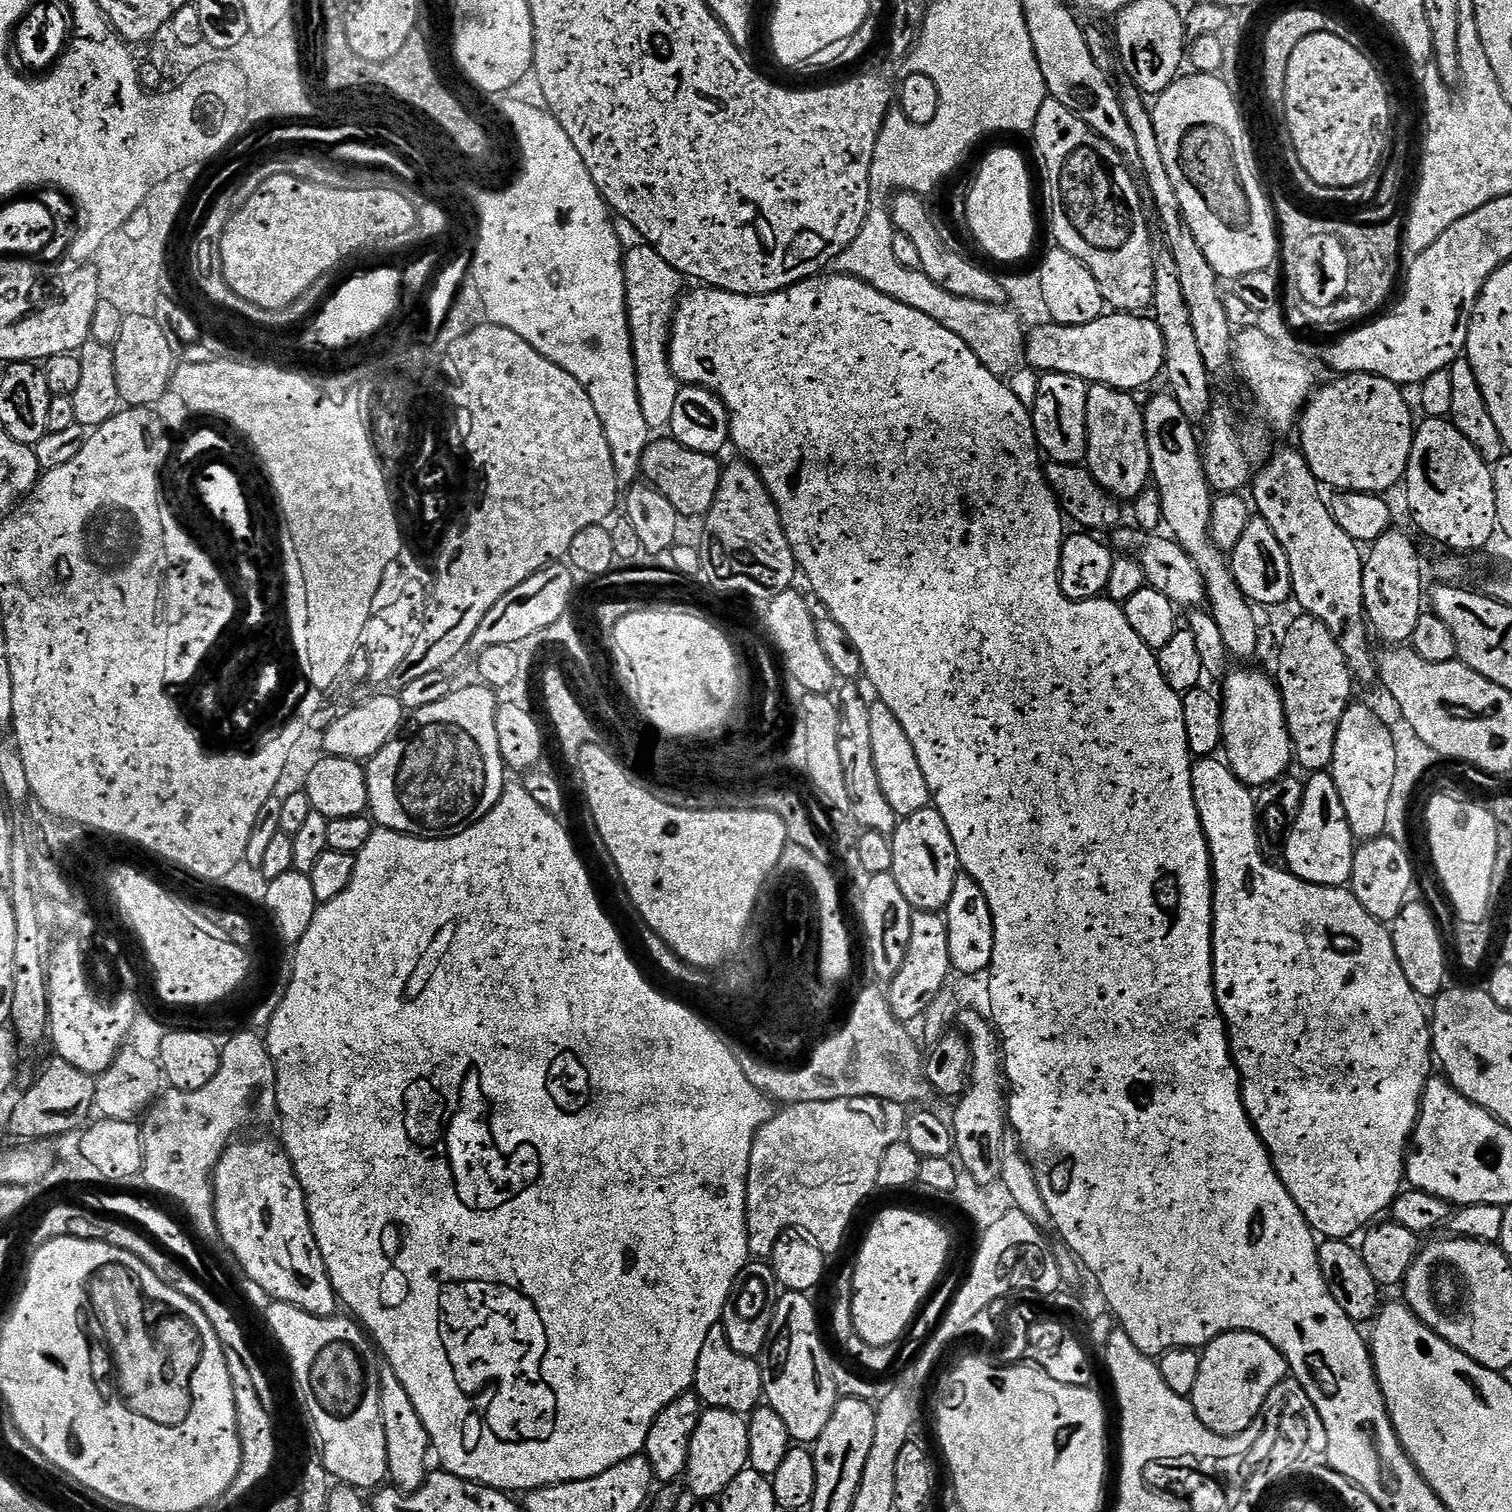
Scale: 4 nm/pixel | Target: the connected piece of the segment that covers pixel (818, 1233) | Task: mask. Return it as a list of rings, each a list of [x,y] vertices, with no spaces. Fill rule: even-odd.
[[[873,1096],[862,1098],[838,1098],[830,1102],[802,1102],[801,1104],[790,1104],[779,1109],[780,1113],[773,1115],[765,1124],[760,1126],[758,1134],[752,1143],[750,1150],[750,1162],[748,1163],[748,1251],[753,1257],[771,1257],[774,1246],[783,1232],[789,1232],[792,1228],[798,1228],[801,1232],[809,1235],[815,1240],[816,1245],[826,1254],[836,1252],[844,1244],[848,1236],[848,1227],[860,1208],[860,1203],[878,1188],[878,1170],[882,1166],[882,1158],[905,1135],[909,1113],[905,1105],[895,1104],[889,1100],[879,1100]]]

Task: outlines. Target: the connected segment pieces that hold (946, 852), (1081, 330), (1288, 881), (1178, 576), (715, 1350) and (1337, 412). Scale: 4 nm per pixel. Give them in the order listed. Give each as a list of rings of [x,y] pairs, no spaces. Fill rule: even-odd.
[[[935,806],[918,810],[918,814],[903,817],[890,837],[894,850],[892,877],[902,890],[902,898],[910,902],[917,912],[940,912],[947,909],[954,882],[962,875],[958,850],[954,850],[954,838],[942,822],[942,814]]]
[[[1112,310],[1082,326],[1047,323],[1038,325],[1033,332],[1031,329],[1024,341],[1027,367],[1041,374],[1074,374],[1074,378],[1082,378],[1089,385],[1105,384],[1133,394],[1161,379],[1166,342],[1162,342],[1162,330],[1158,330],[1155,319],[1147,315]]]
[[[1200,758],[1192,766],[1192,789],[1194,790],[1194,806],[1198,806],[1198,818],[1202,822],[1204,836],[1208,839],[1208,855],[1212,858],[1212,985],[1216,991],[1216,1001],[1220,1007],[1220,1012],[1224,1016],[1224,1024],[1228,1027],[1228,1039],[1232,1045],[1232,1058],[1236,1061],[1236,1069],[1240,1071],[1240,1083],[1244,1090],[1244,1108],[1248,1116],[1252,1119],[1252,1124],[1256,1127],[1256,1132],[1260,1135],[1260,1140],[1266,1147],[1268,1153],[1272,1156],[1272,1165],[1279,1172],[1286,1190],[1290,1190],[1290,1198],[1298,1202],[1298,1210],[1306,1218],[1313,1232],[1321,1237],[1330,1240],[1351,1241],[1352,1235],[1363,1233],[1377,1219],[1379,1212],[1387,1213],[1392,1204],[1400,1195],[1406,1184],[1406,1149],[1409,1147],[1412,1139],[1412,1133],[1416,1130],[1416,1120],[1420,1117],[1420,1103],[1424,1097],[1424,1091],[1428,1085],[1434,1069],[1434,1053],[1432,1050],[1432,1025],[1430,1023],[1429,1013],[1423,1008],[1421,997],[1416,995],[1415,990],[1406,982],[1406,974],[1402,974],[1402,966],[1398,962],[1398,954],[1394,954],[1394,942],[1392,933],[1381,921],[1375,920],[1373,916],[1358,902],[1358,898],[1347,887],[1327,888],[1311,884],[1305,880],[1300,880],[1293,876],[1291,872],[1280,866],[1273,866],[1266,859],[1260,850],[1260,829],[1258,827],[1258,812],[1254,807],[1254,792],[1247,784],[1243,784],[1232,769],[1228,767],[1223,759],[1217,758]]]
[[[1121,526],[1115,529],[1115,531],[1111,533],[1112,540],[1110,539],[1110,544],[1117,553],[1127,554],[1129,557],[1137,560],[1142,566],[1142,570],[1148,579],[1147,587],[1158,590],[1162,594],[1166,594],[1172,599],[1173,604],[1177,606],[1183,606],[1183,604],[1192,604],[1188,606],[1203,605],[1206,600],[1204,578],[1199,572],[1198,566],[1196,566],[1194,561],[1191,560],[1182,545],[1180,545],[1176,539],[1169,538],[1167,535],[1164,535],[1164,537],[1160,536],[1161,534],[1149,534],[1141,530],[1139,527],[1131,527],[1132,528]]]
[[[717,1326],[706,1334],[702,1354],[698,1354],[694,1391],[709,1408],[750,1414],[764,1400],[764,1369],[759,1359],[738,1354],[730,1346],[723,1327]]]
[[[1353,372],[1343,378],[1336,378],[1333,384],[1317,387],[1313,391],[1309,401],[1304,405],[1304,411],[1298,420],[1298,433],[1300,432],[1299,451],[1303,452],[1310,470],[1316,475],[1321,485],[1332,487],[1332,490],[1343,490],[1346,492],[1371,492],[1373,494],[1388,494],[1395,484],[1399,485],[1404,479],[1404,474],[1408,470],[1408,459],[1412,449],[1412,437],[1414,435],[1414,423],[1412,424],[1412,408],[1408,405],[1408,400],[1404,397],[1405,389],[1399,384],[1390,382],[1381,376],[1366,374],[1365,372]]]

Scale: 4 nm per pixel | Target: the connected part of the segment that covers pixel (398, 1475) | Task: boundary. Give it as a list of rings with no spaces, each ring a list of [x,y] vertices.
[[[387,1366],[380,1370],[380,1417],[386,1430],[386,1458],[388,1459],[388,1480],[401,1492],[416,1492],[424,1484],[430,1465],[430,1441],[426,1426],[422,1426],[422,1418],[418,1418],[418,1410],[414,1410],[414,1402],[410,1402],[410,1394],[398,1382],[398,1374]]]

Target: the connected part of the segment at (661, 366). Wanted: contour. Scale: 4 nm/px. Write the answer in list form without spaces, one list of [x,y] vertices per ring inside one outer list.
[[[636,242],[632,249],[629,247],[625,251],[624,277],[639,402],[649,429],[665,429],[671,425],[674,407],[682,387],[679,377],[670,366],[668,344],[672,334],[672,320],[686,292],[686,277],[674,270],[674,266],[670,266],[670,262],[662,258],[662,254],[658,254],[649,244],[643,242]]]

